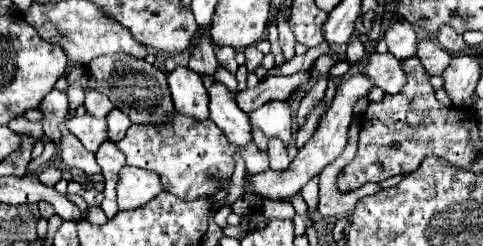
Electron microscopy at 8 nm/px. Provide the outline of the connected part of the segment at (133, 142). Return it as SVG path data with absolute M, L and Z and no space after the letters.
M174 112L164 124L132 124L126 136L116 142L116 146L126 156L128 166L158 172L164 180L164 188L182 200L214 196L220 188L216 188L216 180L210 176L232 176L234 156L242 156L248 172L268 170L268 156L258 152L254 142L250 148L236 148L234 144L228 144L224 132L210 118L194 120L192 116L178 112Z

